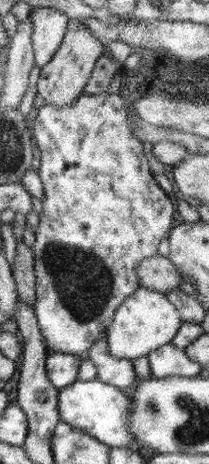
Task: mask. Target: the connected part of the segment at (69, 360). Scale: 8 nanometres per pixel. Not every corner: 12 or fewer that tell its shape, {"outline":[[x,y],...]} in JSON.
{"outline":[[49,353],[45,370],[59,390],[76,383],[83,357]]}

